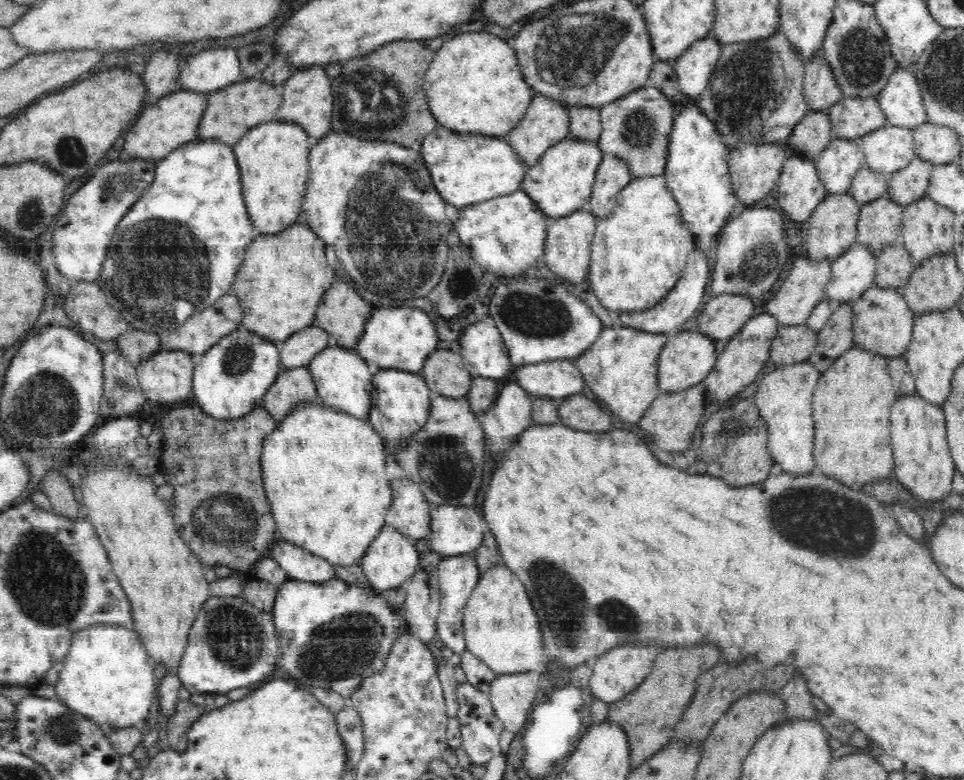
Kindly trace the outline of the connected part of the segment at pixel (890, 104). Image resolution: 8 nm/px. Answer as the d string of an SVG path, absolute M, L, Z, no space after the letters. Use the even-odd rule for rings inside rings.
M915 65L898 66L878 94L878 104L888 124L910 130L927 121L914 68Z

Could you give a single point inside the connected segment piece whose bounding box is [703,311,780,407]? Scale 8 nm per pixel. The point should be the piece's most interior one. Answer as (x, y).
(745, 354)

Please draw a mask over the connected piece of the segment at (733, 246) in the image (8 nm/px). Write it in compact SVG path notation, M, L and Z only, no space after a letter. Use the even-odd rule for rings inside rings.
M747 206L735 218L730 217L717 236L716 250L712 252L715 256L714 272L711 274L712 281L710 284L712 285L710 286L712 297L736 294L737 296L750 296L753 300L760 298L780 278L780 273L784 270L786 261L788 261L788 250L781 211L772 207L756 208Z

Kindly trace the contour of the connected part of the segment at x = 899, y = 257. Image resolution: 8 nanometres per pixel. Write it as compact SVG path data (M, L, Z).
M901 241L884 245L877 257L875 285L901 290L908 283L916 266Z

